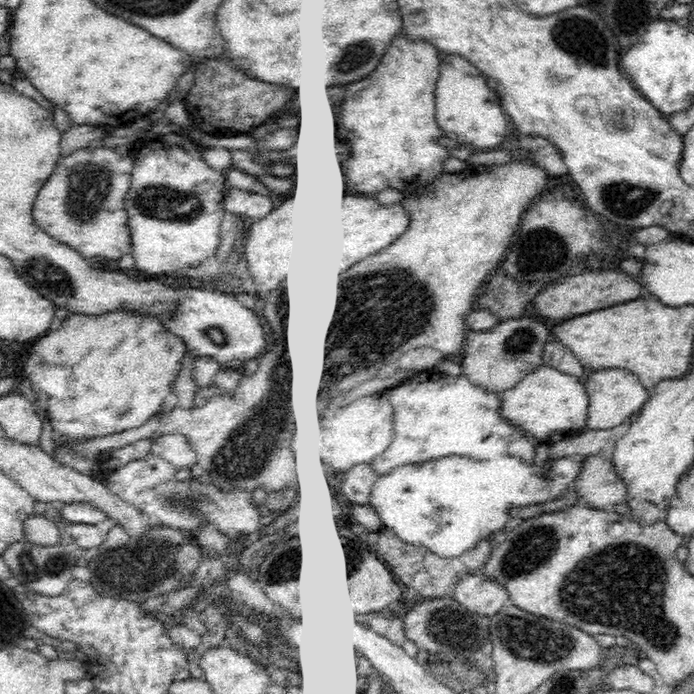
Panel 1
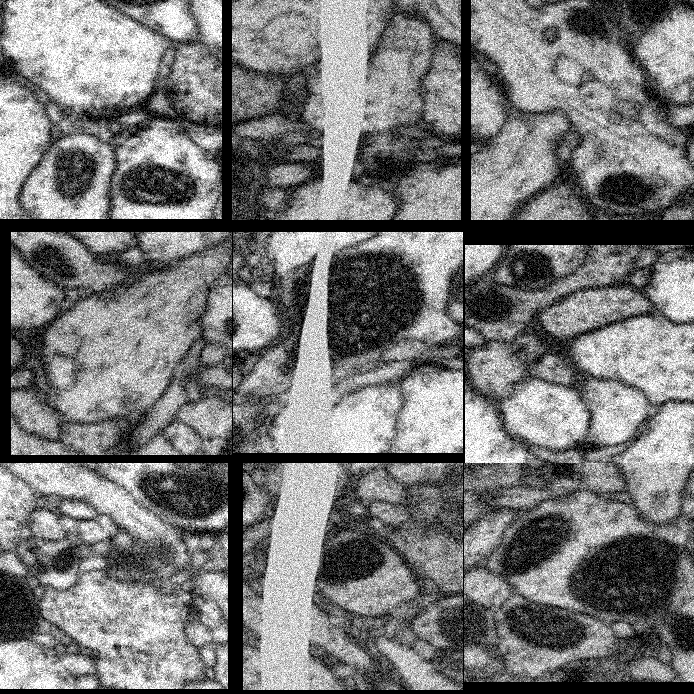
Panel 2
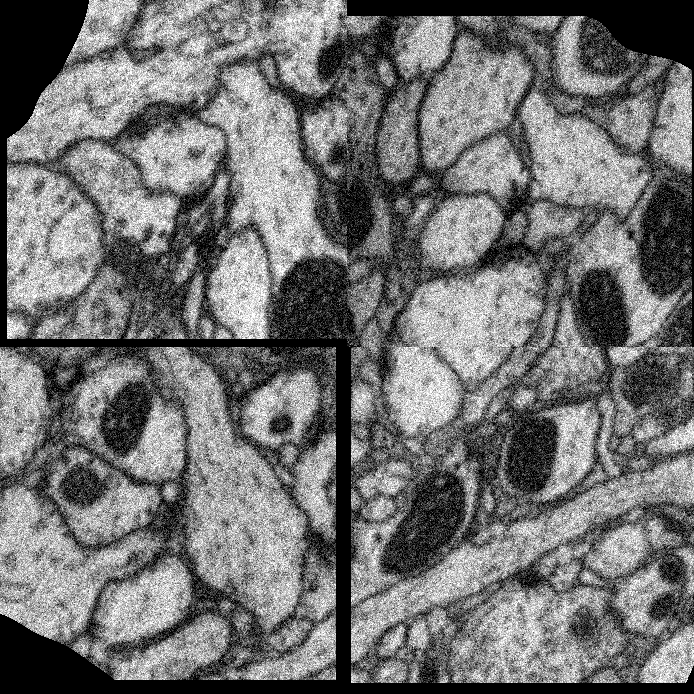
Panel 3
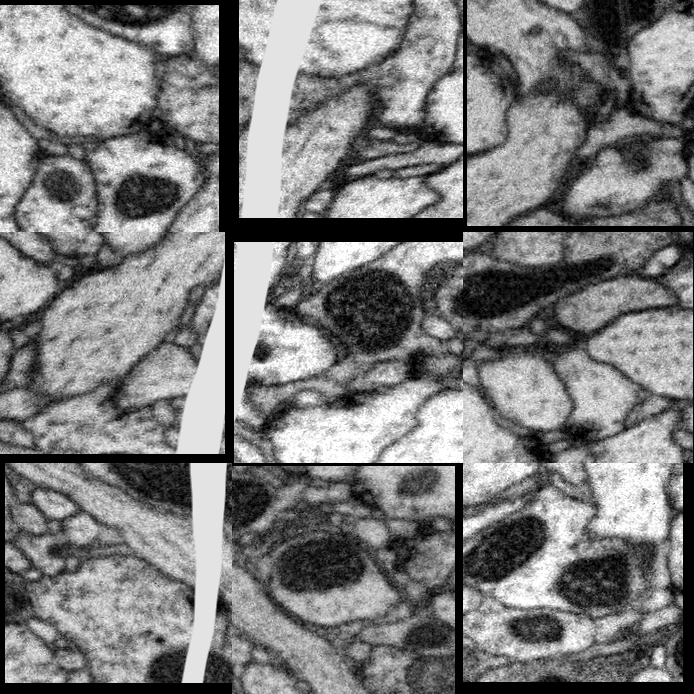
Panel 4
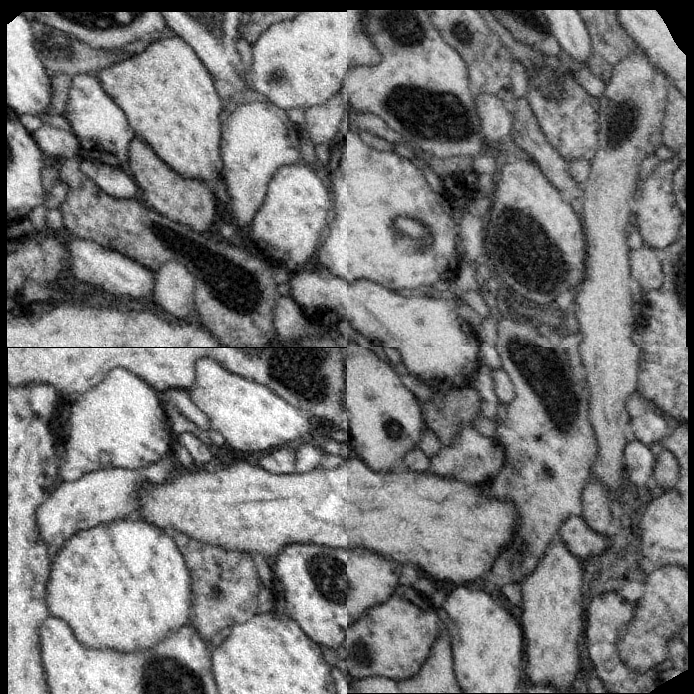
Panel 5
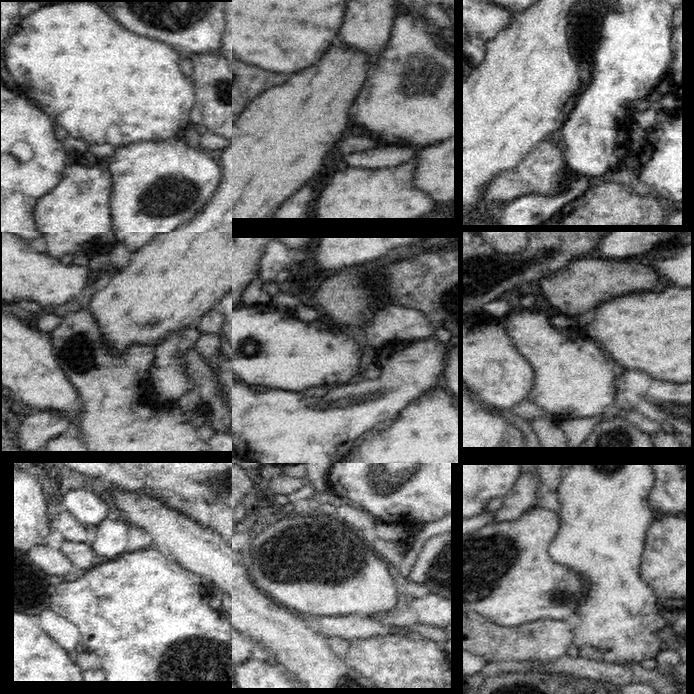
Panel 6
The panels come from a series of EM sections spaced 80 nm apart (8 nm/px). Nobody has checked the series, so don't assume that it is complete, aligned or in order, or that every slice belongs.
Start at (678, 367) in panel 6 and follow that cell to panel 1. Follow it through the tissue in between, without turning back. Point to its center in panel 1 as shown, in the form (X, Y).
(647, 338)

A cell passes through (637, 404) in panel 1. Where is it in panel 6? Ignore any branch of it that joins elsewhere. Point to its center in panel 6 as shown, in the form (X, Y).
(573, 379)

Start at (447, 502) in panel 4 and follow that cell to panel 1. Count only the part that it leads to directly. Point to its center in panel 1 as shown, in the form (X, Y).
(441, 416)

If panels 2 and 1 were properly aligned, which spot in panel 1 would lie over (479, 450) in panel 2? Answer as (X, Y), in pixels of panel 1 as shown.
(471, 435)

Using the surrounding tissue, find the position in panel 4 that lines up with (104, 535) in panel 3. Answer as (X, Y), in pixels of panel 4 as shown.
(38, 230)

